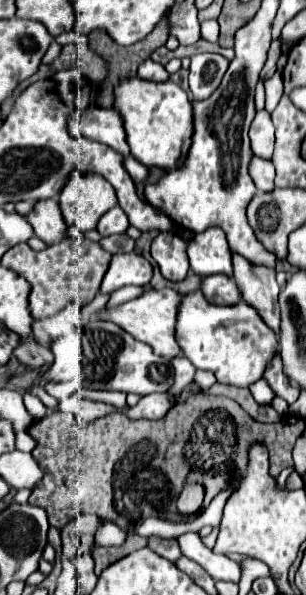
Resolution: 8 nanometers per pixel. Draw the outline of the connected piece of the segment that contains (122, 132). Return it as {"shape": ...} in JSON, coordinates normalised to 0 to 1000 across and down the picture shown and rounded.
{"shape":[[[301,180],[281,187],[275,200],[255,193],[235,197],[229,203],[229,220],[261,230],[307,234],[320,240],[340,240],[405,264],[425,264],[425,247],[412,240],[412,217],[405,217],[405,200],[386,187],[373,183],[327,183]]]}

